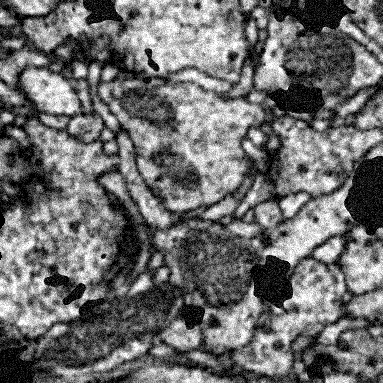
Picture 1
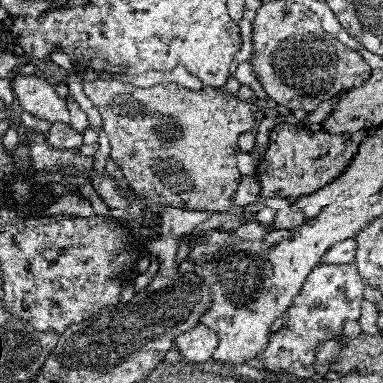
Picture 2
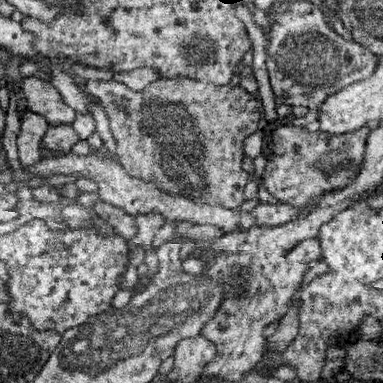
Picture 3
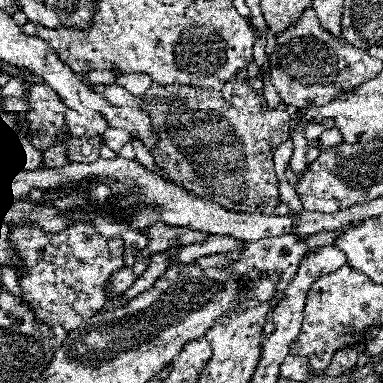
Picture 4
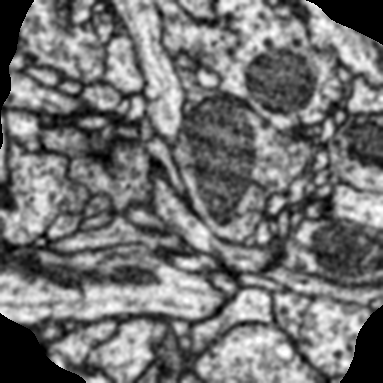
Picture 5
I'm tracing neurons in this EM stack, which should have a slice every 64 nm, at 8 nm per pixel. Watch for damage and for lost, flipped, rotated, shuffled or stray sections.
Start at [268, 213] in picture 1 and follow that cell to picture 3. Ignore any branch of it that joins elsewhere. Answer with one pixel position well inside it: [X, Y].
[266, 215]

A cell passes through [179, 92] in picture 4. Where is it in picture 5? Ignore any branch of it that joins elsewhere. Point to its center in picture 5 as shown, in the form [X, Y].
[231, 161]

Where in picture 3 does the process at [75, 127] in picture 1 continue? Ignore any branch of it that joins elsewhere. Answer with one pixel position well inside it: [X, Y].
[61, 138]

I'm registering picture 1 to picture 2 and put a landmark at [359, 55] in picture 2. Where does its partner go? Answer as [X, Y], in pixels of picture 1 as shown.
[375, 55]

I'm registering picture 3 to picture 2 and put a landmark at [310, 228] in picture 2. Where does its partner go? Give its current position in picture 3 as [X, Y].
[280, 225]

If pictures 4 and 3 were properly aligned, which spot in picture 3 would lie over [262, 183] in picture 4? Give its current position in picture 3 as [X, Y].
[233, 178]

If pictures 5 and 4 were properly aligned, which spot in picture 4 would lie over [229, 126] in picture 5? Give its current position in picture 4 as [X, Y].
[207, 118]

